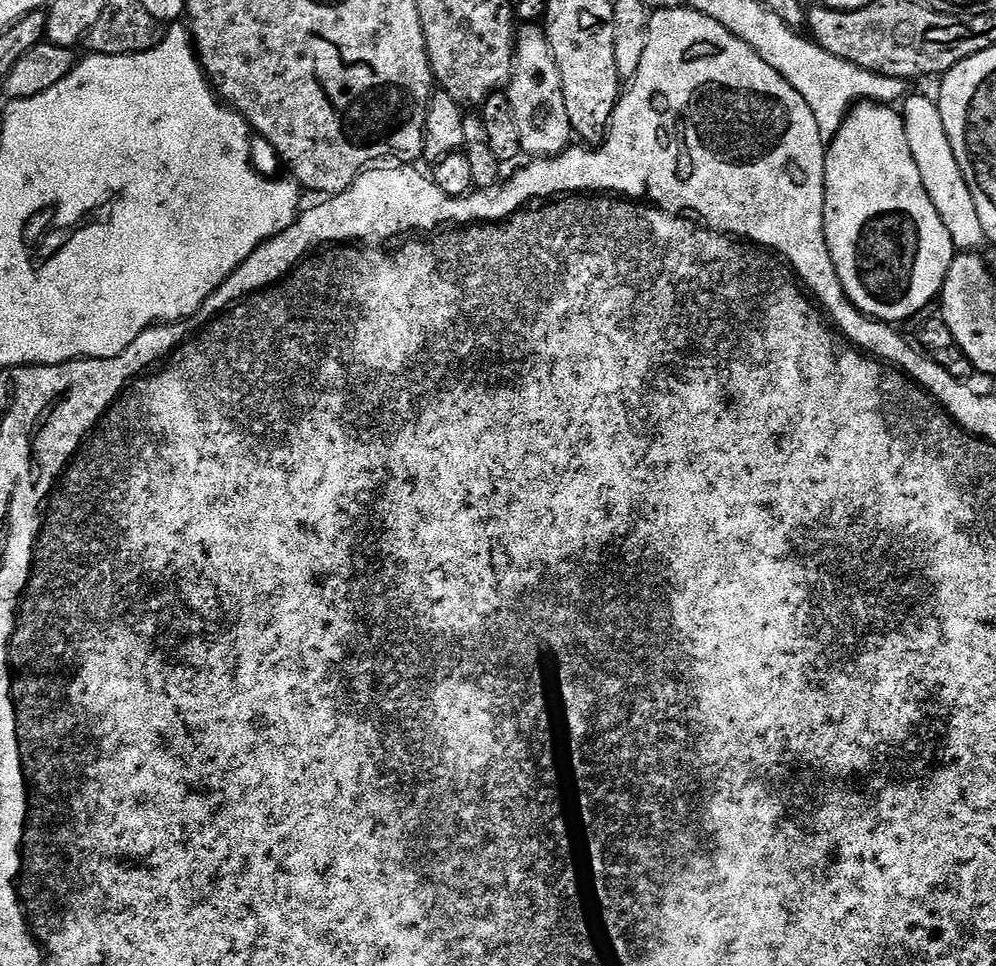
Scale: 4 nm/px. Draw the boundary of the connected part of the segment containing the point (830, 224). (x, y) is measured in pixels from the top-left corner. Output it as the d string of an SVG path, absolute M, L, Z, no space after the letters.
M879 102L857 104L845 117L838 134L830 141L830 147L824 158L824 233L843 295L848 296L853 306L864 315L881 322L908 320L911 316L918 315L931 300L933 303L939 297L952 259L958 255L958 249L952 240L950 230L946 230L942 218L938 218L938 210L934 210L934 202L930 202L926 186L922 186L922 174L918 174L918 162L914 162L914 154L910 154L910 142L906 142L903 115L895 107Z

